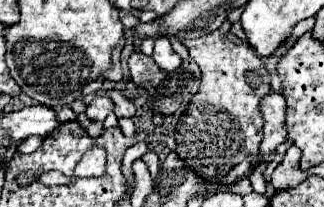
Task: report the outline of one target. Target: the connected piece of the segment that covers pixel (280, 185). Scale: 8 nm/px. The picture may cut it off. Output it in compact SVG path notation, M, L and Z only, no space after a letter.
M289 147L283 161L275 167L273 177L271 177L271 185L279 191L279 189L289 189L301 181L307 179L307 173L299 169L299 161L301 161L301 153L297 147Z

